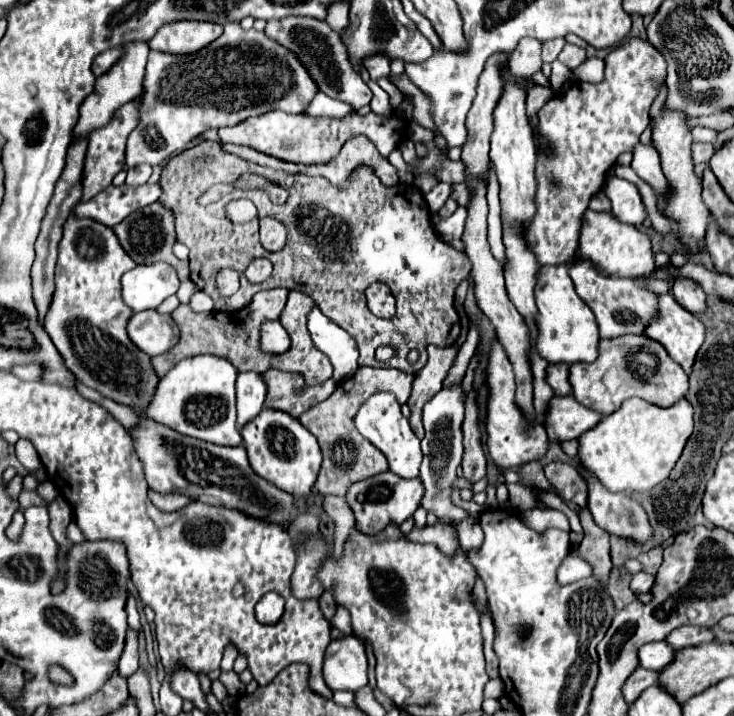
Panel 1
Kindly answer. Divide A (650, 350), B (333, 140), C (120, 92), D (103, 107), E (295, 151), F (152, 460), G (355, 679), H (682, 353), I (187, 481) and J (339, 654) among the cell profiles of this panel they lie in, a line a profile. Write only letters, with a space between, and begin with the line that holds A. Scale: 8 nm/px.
A
B E
C D
F I
G J
H

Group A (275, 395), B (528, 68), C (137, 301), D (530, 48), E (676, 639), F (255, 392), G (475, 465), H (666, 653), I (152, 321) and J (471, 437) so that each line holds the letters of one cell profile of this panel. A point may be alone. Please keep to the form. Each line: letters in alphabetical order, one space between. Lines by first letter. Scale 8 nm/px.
A
B D
C
E
F
G J
H
I

